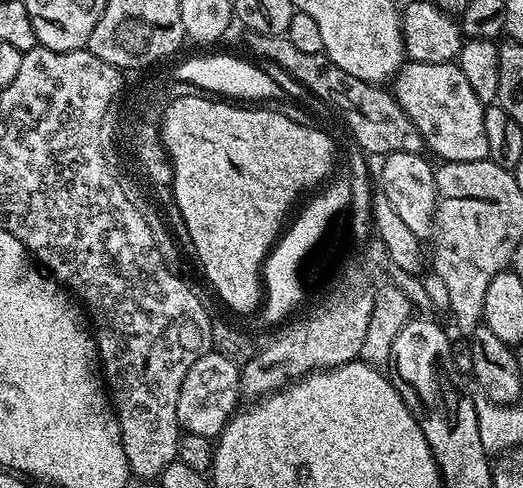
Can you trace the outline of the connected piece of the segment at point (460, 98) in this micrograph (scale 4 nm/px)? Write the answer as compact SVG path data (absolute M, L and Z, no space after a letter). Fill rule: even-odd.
M408 61L394 78L394 96L406 111L406 115L418 127L425 146L440 156L441 162L482 161L487 158L486 135L484 134L485 106L474 95L466 75L459 65L446 63L418 63Z

